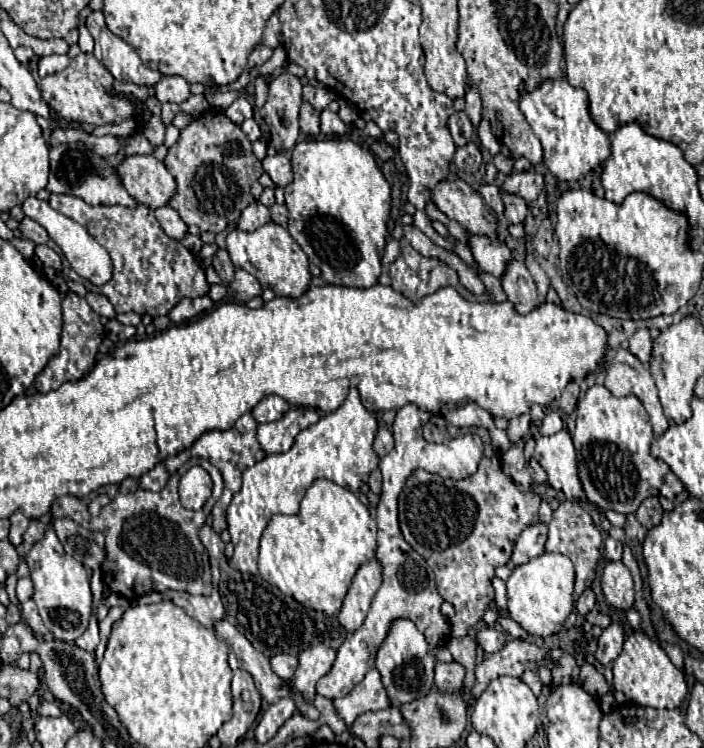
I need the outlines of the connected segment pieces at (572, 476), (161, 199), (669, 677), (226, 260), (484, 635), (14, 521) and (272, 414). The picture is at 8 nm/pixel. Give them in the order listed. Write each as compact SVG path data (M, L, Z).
M561 430L551 436L535 438L533 458L541 462L543 470L549 476L549 484L563 492L567 500L585 498L579 476L577 476L577 460L571 436L567 430Z
M131 156L117 166L127 192L143 206L157 210L169 206L169 198L177 192L175 178L155 156Z
M631 632L625 638L623 652L613 662L613 686L617 692L623 692L629 702L651 708L677 708L687 696L683 672L677 670L665 650L643 632Z
M219 250L219 252L215 254L215 258L213 258L213 268L217 270L217 274L221 276L221 280L223 280L225 284L229 284L229 282L233 280L235 266L233 266L227 250Z
M483 628L475 634L475 638L477 638L477 644L483 648L483 652L489 652L489 654L501 650L503 644L507 642L507 636L495 628Z
M17 510L9 520L11 520L9 540L11 540L13 546L19 546L19 544L21 544L21 536L23 536L23 532L25 532L27 526L29 526L29 518L27 518L21 510Z
M267 396L267 398L263 398L257 404L257 408L253 408L251 414L253 414L253 418L259 424L263 424L263 422L281 420L289 410L291 410L291 406L283 398L279 398L279 396Z

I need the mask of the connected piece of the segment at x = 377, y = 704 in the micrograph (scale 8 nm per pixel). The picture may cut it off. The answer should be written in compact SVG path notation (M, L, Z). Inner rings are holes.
M369 670L345 698L333 700L339 716L351 724L359 714L369 710L385 710L391 706L387 690L381 684L381 674L377 670Z

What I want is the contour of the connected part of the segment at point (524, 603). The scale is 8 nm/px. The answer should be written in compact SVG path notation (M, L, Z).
M545 552L521 566L515 566L511 576L507 578L509 616L531 636L547 638L557 634L573 610L573 582L573 562L569 562L569 558L565 558L563 554Z

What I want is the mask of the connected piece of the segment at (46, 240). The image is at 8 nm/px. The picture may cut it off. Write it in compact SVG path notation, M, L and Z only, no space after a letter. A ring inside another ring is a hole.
M25 218L23 222L21 222L21 226L19 226L19 230L21 230L21 234L25 236L25 238L29 238L31 242L35 242L35 244L47 244L47 246L51 246L61 258L63 258L63 252L61 252L61 248L49 238L49 234L45 232L45 228L41 228L37 222L33 222L31 218Z

